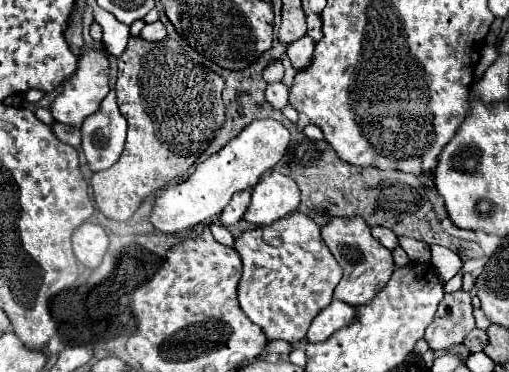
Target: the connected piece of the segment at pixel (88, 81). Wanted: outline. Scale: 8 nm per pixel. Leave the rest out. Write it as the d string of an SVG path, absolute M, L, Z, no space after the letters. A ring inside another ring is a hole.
M95 46L89 48L83 56L79 56L75 72L63 84L63 92L51 102L51 114L61 124L81 128L83 120L89 114L95 114L95 110L99 110L99 104L107 94L109 94L109 54L101 46Z

